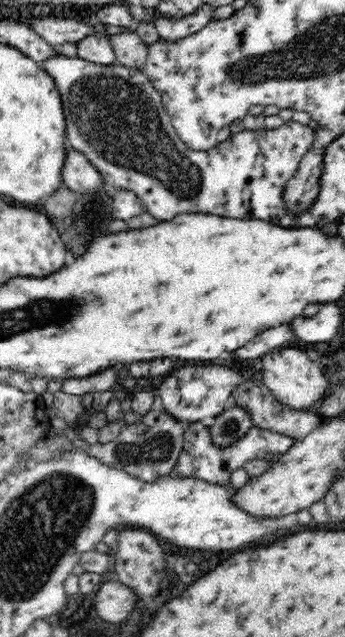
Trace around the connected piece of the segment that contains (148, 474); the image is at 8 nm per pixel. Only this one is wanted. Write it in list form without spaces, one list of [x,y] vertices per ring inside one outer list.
[[[150,409],[142,415],[139,422],[123,428],[118,436],[108,444],[87,446],[84,441],[75,440],[74,443],[92,457],[98,458],[104,464],[134,475],[142,482],[156,482],[162,476],[169,476],[173,471],[183,447],[184,426],[182,421],[164,410]]]

